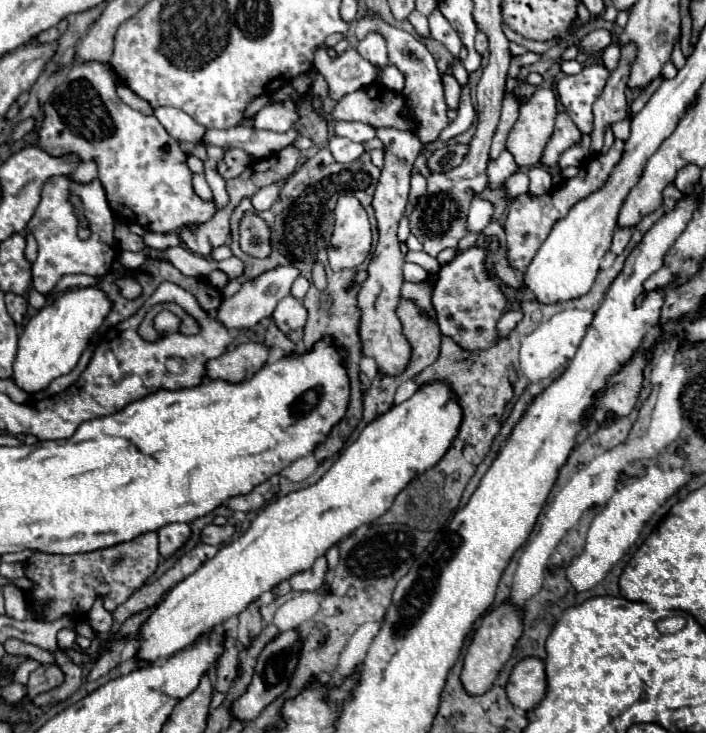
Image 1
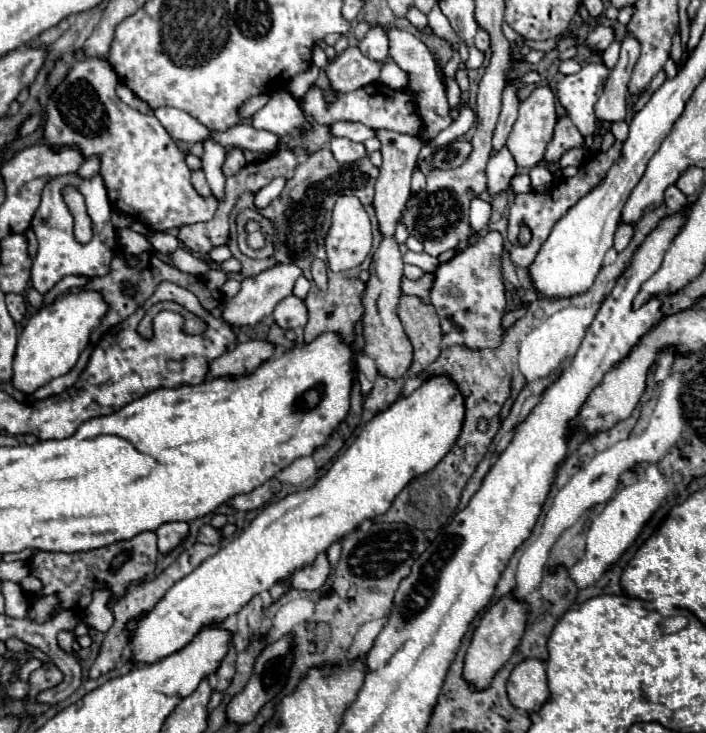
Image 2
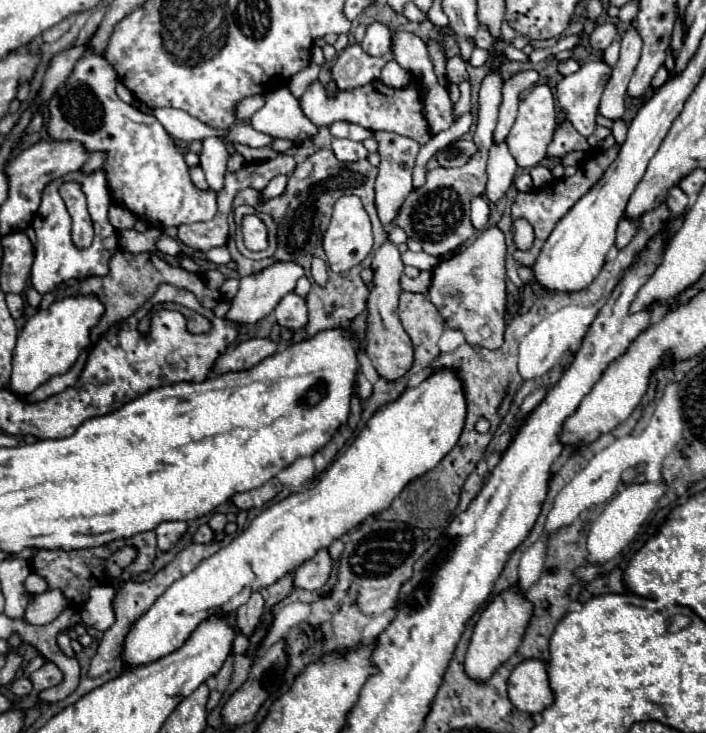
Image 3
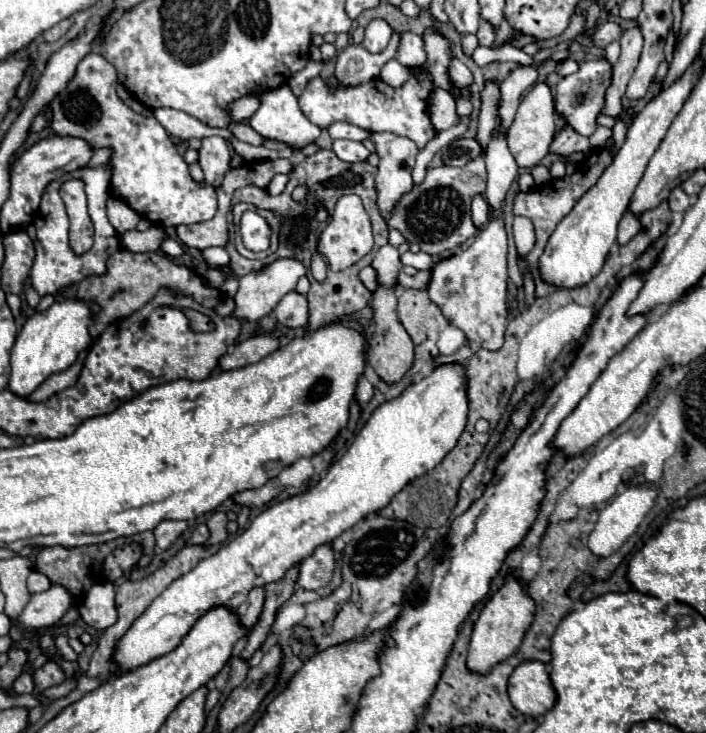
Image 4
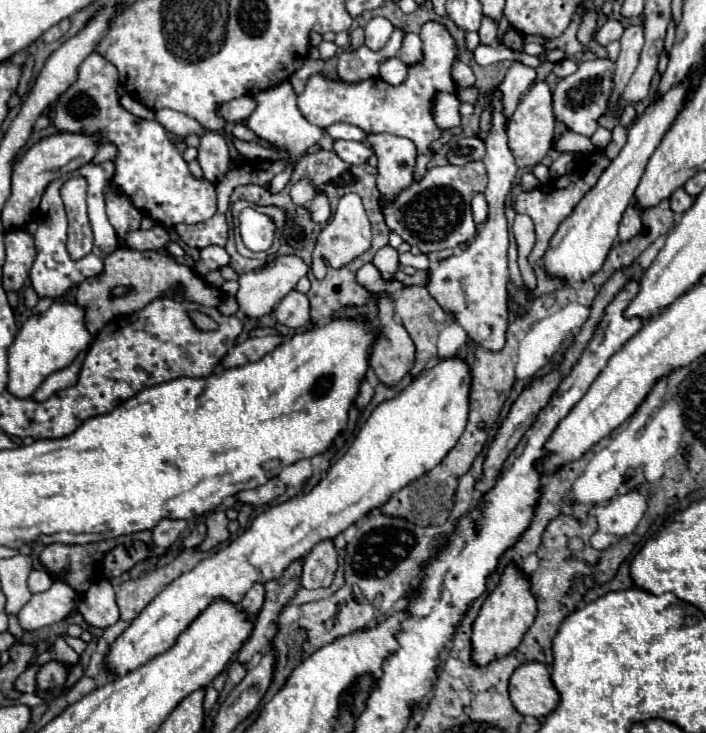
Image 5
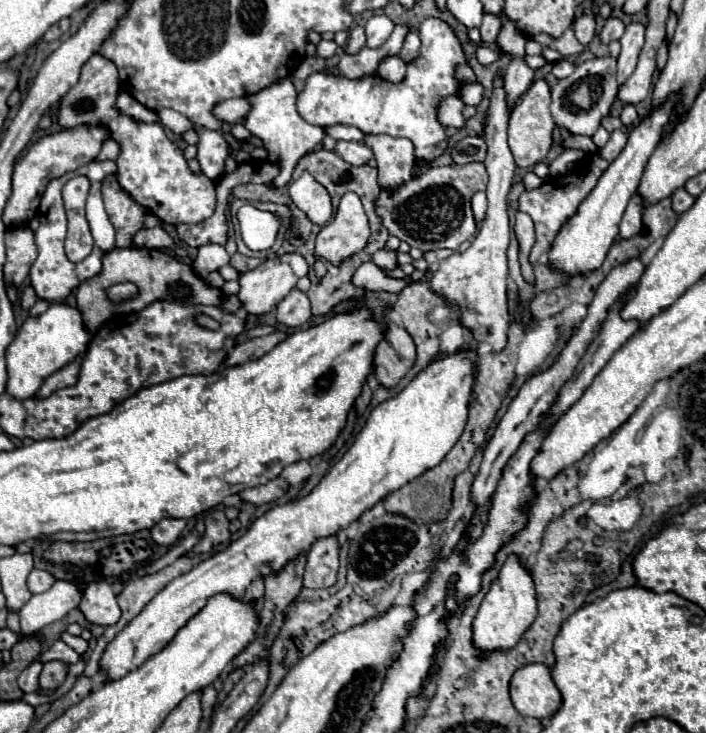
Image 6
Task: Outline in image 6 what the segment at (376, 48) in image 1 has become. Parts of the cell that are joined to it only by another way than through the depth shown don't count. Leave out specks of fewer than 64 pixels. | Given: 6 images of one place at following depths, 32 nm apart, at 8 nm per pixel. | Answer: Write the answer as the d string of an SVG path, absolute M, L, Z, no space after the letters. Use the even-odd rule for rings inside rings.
M372 16L364 28L366 28L366 46L380 48L386 42L386 38L392 34L394 24L388 16Z

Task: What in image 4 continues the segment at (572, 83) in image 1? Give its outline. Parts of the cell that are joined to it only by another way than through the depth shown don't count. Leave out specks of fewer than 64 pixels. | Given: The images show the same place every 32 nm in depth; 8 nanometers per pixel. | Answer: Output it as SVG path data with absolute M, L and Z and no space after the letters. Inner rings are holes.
M592 60L592 62L582 62L576 74L570 74L558 82L556 110L564 116L566 124L570 124L578 134L592 136L592 132L596 130L596 116L602 110L604 92L610 86L610 78L612 78L612 66L606 60Z

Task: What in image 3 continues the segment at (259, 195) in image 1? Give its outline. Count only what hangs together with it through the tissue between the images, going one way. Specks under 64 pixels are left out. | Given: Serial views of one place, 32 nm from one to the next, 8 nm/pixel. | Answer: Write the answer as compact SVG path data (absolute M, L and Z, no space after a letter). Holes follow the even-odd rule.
M276 176L260 194L262 194L262 198L260 198L260 204L262 202L266 202L266 200L270 200L270 198L276 198L276 196L280 196L282 192L284 192L284 188L286 188L286 176Z

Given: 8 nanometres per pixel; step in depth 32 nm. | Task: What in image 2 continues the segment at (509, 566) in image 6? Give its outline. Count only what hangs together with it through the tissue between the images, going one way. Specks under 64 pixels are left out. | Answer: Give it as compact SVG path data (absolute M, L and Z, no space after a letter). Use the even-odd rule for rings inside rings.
M504 596L500 602L496 602L494 606L490 606L482 614L482 620L480 620L478 628L474 630L470 648L466 650L466 658L464 658L462 678L466 680L466 684L470 688L484 690L486 686L490 686L496 672L508 662L514 648L518 646L518 642L520 642L520 638L524 634L524 626L526 626L526 614L528 614L526 604L518 602L512 596Z

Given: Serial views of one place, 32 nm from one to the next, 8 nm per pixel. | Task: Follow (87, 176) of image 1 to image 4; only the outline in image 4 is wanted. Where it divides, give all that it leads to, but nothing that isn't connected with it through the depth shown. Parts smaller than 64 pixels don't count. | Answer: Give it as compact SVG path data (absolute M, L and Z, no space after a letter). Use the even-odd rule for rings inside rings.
M102 148L102 150L94 150L94 154L92 154L92 158L90 158L90 162L86 164L88 168L94 168L94 166L102 166L102 164L106 164L108 160L110 160L110 150L108 148Z

